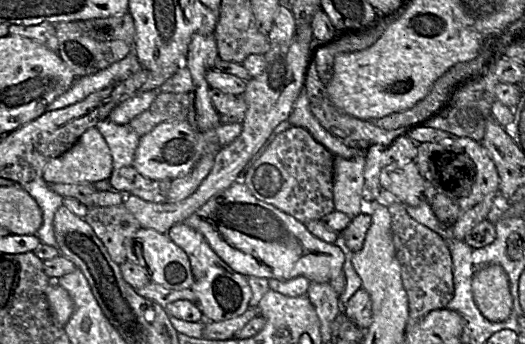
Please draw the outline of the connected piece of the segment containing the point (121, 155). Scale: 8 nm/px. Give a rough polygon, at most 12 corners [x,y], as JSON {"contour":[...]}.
{"contour":[[108,118],[95,128],[113,171],[132,166],[140,136]]}

